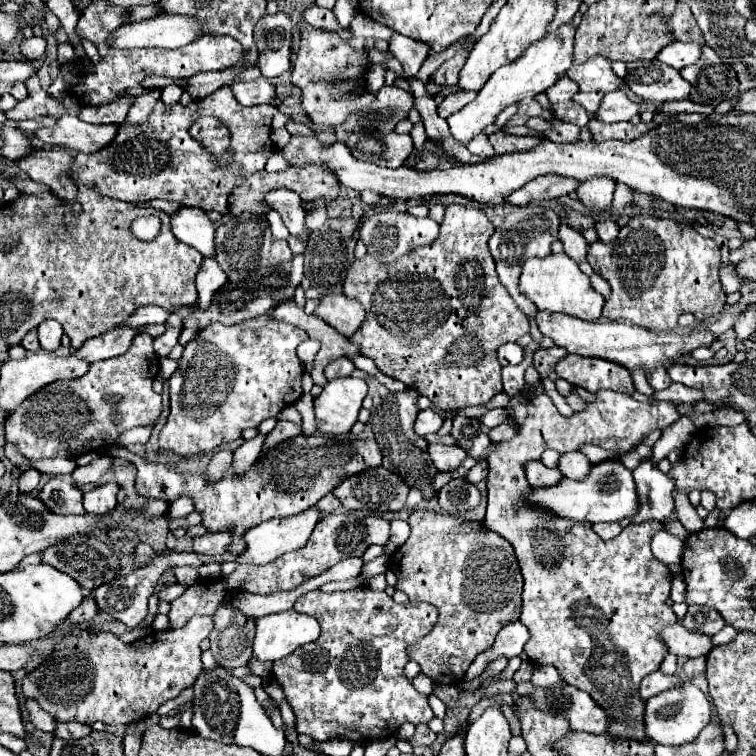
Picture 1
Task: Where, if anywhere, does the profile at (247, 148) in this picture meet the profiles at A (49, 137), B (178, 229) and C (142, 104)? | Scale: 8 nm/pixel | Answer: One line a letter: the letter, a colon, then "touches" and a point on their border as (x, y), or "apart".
A: touches (100, 148)
B: touches (194, 206)
C: touches (146, 118)

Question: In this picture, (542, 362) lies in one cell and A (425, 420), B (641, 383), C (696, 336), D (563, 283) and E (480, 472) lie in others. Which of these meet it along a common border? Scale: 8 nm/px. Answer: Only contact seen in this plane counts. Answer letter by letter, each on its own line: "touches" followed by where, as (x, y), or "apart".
A: apart
B: apart
C: touches (561, 347)
D: apart
E: apart

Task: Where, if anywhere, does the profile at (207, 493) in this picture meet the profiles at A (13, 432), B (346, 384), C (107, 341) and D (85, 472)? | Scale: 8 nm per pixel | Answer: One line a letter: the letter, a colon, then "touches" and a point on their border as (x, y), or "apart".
A: touches (108, 445)
B: touches (329, 435)
C: apart
D: touches (108, 455)

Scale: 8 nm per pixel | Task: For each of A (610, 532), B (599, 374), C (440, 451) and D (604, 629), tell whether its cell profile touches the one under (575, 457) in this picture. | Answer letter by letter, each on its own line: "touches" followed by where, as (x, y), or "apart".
A: apart
B: apart
C: apart
D: touches (569, 451)

